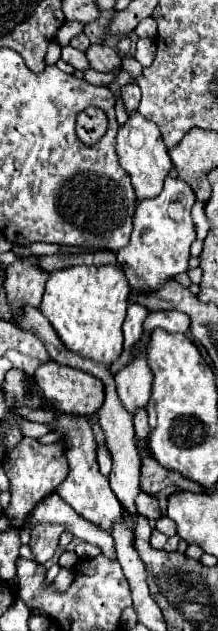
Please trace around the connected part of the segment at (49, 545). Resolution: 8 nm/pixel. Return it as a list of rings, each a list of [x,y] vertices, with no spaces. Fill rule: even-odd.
[[[37,524],[37,528],[31,528],[31,550],[35,554],[35,560],[39,564],[45,564],[57,550],[59,536],[65,532],[65,528],[57,528],[57,524]]]

